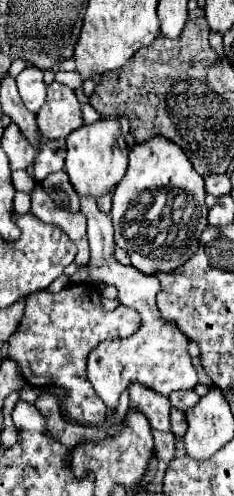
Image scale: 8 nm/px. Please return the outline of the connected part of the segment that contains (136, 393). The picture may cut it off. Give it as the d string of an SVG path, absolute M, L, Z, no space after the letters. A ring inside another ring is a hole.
M132 382L128 386L128 390L130 390L130 404L136 406L142 414L146 414L146 418L154 430L170 430L168 396L162 396L140 382Z

